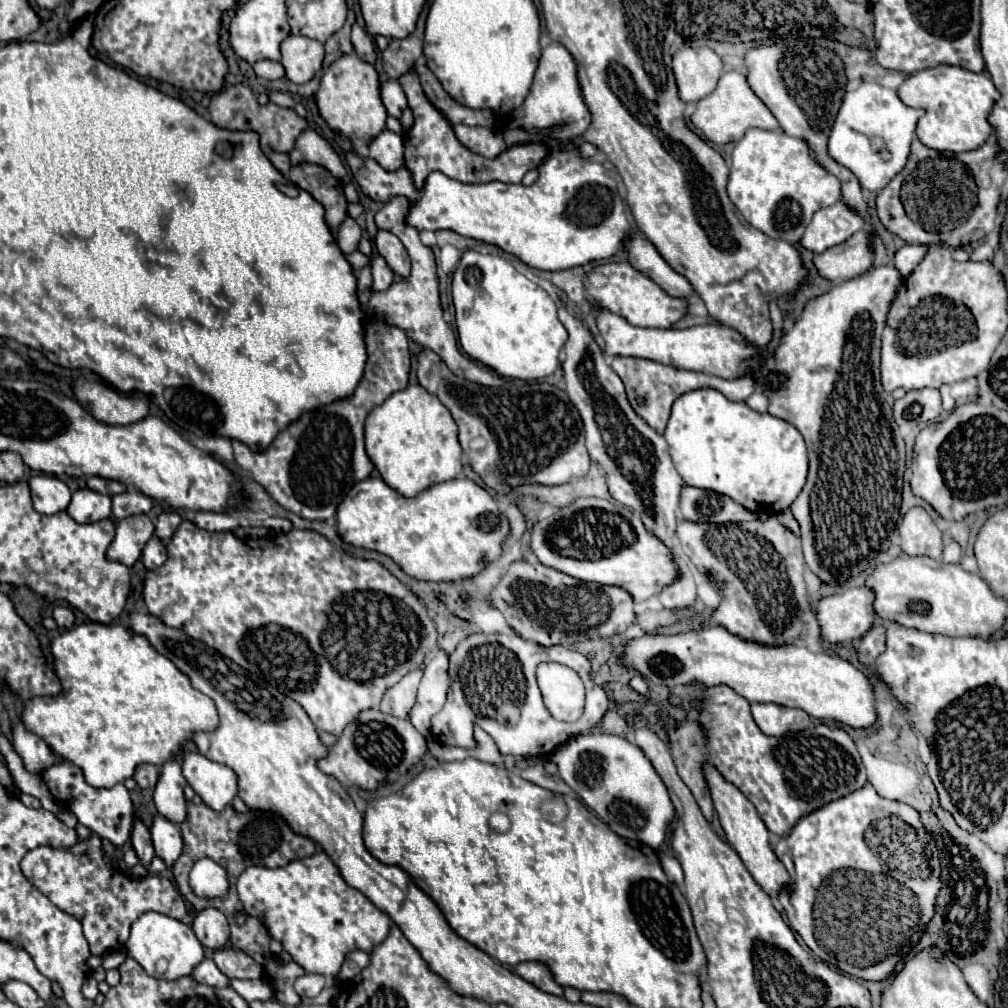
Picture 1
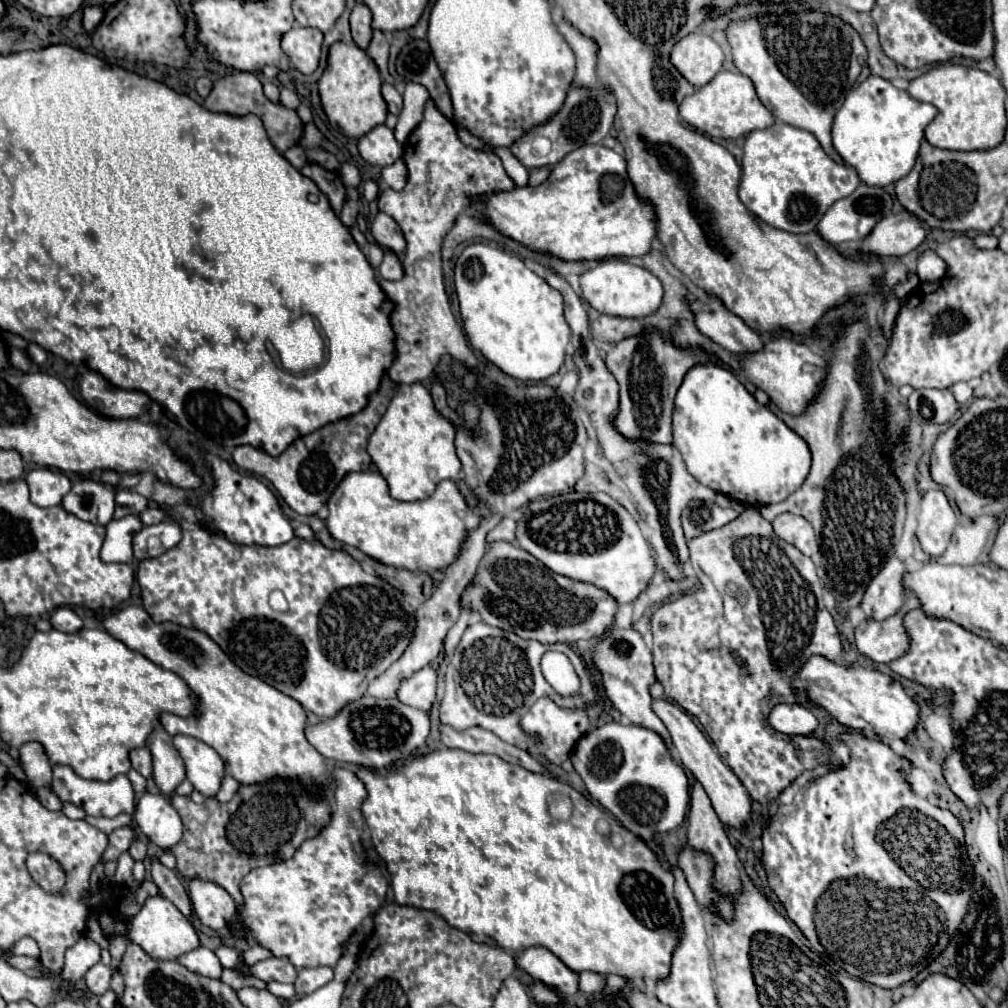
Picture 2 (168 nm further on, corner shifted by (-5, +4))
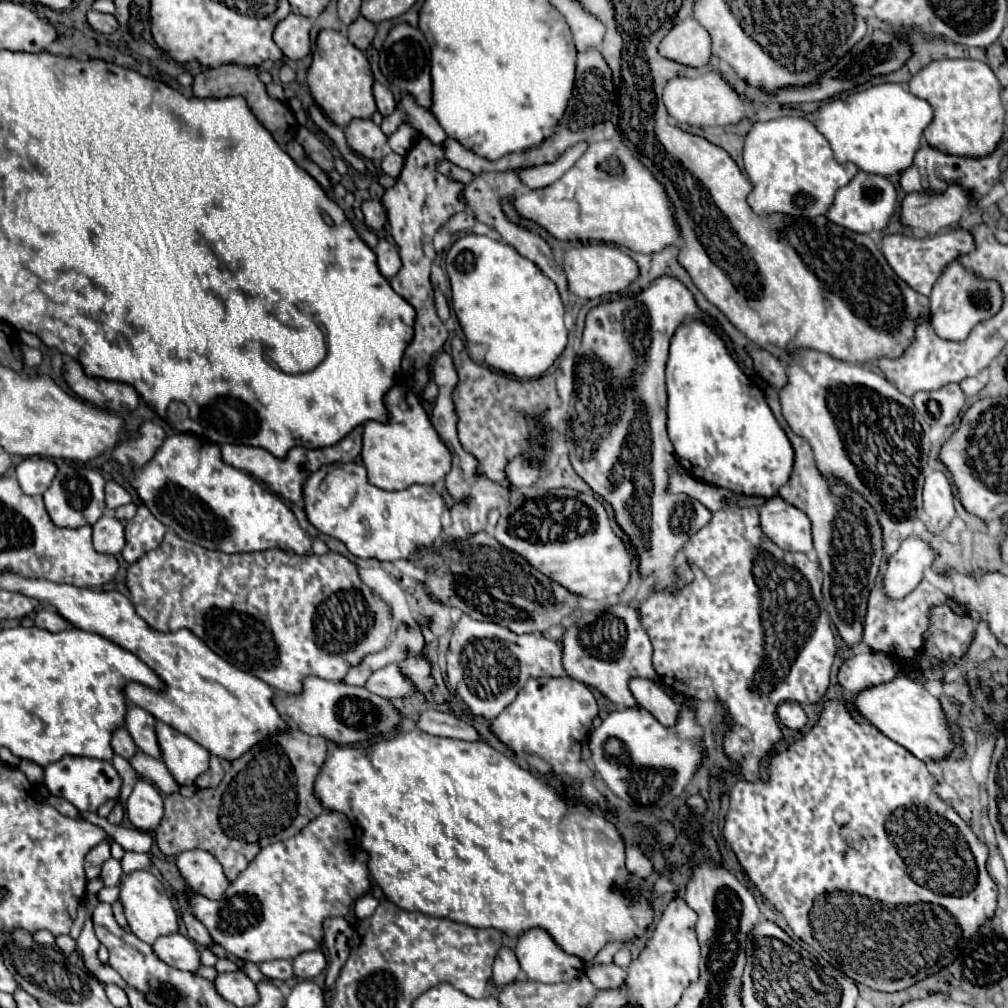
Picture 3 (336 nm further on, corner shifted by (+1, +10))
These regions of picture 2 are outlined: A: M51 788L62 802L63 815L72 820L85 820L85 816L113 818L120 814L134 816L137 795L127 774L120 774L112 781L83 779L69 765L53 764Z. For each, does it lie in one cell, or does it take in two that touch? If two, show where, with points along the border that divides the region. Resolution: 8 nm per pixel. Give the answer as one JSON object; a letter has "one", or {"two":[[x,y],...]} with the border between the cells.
{"A":{"two":[[63,802],[69,801],[75,804],[86,815]]}}

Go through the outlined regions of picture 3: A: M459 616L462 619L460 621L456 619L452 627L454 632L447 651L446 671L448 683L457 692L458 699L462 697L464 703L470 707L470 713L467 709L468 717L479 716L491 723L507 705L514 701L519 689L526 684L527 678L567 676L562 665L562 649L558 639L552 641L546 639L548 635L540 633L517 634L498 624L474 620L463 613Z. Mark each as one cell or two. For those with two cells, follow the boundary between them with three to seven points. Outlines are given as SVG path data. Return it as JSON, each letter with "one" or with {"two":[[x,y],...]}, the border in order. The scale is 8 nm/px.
{"A":"one"}

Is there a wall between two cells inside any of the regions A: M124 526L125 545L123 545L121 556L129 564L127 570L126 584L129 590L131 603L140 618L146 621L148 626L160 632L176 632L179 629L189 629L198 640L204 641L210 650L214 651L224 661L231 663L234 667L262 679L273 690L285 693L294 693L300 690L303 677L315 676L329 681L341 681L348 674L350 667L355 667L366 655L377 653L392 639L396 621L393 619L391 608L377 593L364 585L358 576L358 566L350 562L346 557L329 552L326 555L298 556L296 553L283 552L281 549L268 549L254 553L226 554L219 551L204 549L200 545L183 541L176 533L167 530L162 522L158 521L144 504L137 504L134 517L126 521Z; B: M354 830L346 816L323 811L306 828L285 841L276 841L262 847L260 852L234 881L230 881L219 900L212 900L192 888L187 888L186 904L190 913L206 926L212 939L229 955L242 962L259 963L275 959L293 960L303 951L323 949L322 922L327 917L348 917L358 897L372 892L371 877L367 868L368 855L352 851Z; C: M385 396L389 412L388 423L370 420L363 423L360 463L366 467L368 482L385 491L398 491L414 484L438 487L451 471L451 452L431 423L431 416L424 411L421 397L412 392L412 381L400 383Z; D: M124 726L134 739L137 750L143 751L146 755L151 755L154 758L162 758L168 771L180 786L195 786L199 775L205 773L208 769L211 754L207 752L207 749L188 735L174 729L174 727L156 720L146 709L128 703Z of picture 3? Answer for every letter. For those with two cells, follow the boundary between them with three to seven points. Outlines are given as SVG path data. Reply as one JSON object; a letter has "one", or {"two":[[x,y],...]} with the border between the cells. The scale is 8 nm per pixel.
{"A":{"two":[[167,530],[156,548],[149,550],[129,565]]},"B":"one","C":"one","D":{"two":[[156,720],[154,723],[154,736],[157,740],[158,751],[161,757]]}}

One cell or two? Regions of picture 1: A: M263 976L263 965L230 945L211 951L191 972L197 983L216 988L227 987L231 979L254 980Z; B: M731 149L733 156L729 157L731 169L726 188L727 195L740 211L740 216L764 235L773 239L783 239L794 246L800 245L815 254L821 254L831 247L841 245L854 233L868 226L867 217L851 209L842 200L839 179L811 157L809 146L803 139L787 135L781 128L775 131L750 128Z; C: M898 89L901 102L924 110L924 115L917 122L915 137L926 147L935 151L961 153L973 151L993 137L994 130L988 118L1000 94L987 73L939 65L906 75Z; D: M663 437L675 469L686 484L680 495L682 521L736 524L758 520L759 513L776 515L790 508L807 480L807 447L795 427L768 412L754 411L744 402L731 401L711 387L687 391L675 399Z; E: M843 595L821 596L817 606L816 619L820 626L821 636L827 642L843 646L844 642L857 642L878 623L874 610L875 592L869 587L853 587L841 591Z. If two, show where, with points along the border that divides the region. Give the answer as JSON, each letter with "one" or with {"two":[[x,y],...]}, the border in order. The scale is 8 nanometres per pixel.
{"A":{"two":[[210,956],[214,964],[230,979]]},"B":{"two":[[841,200],[839,199],[829,206],[819,208],[812,215],[799,244]]},"C":"one","D":{"two":[[686,486],[697,486],[724,494],[757,514]]},"E":"one"}

